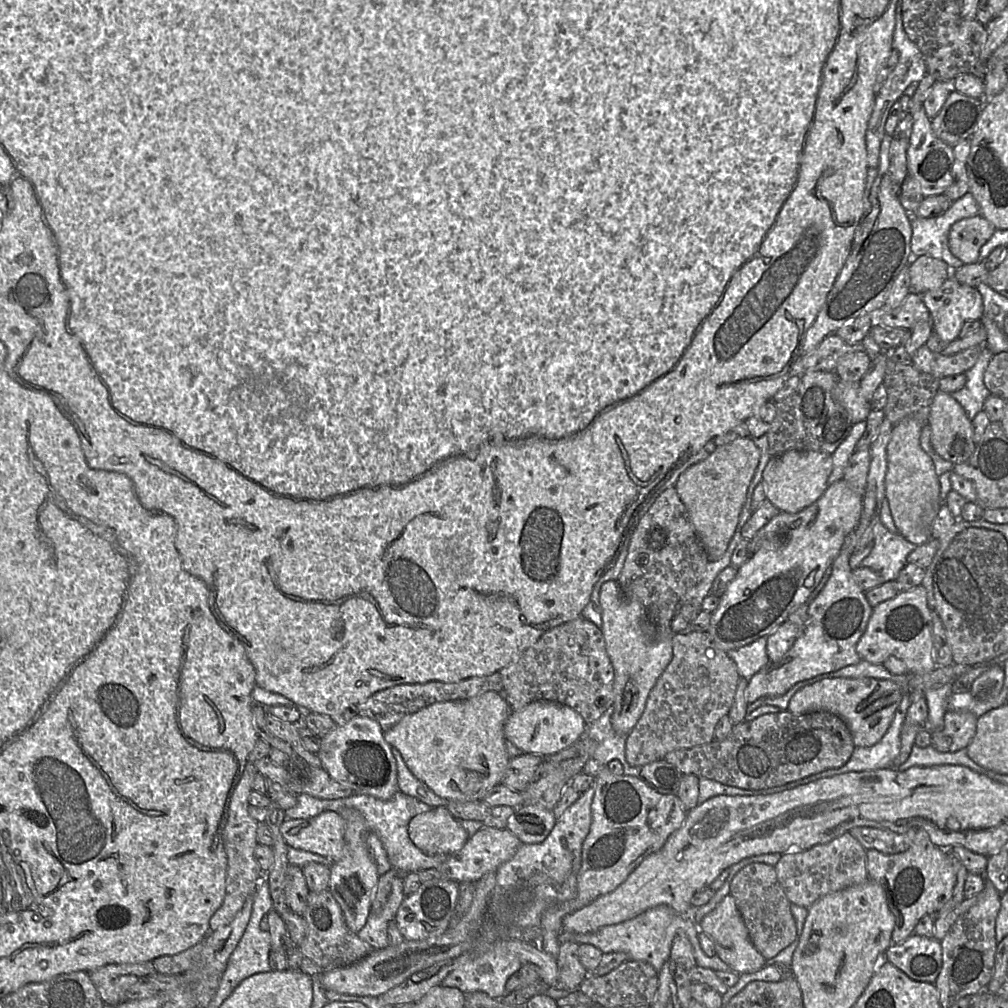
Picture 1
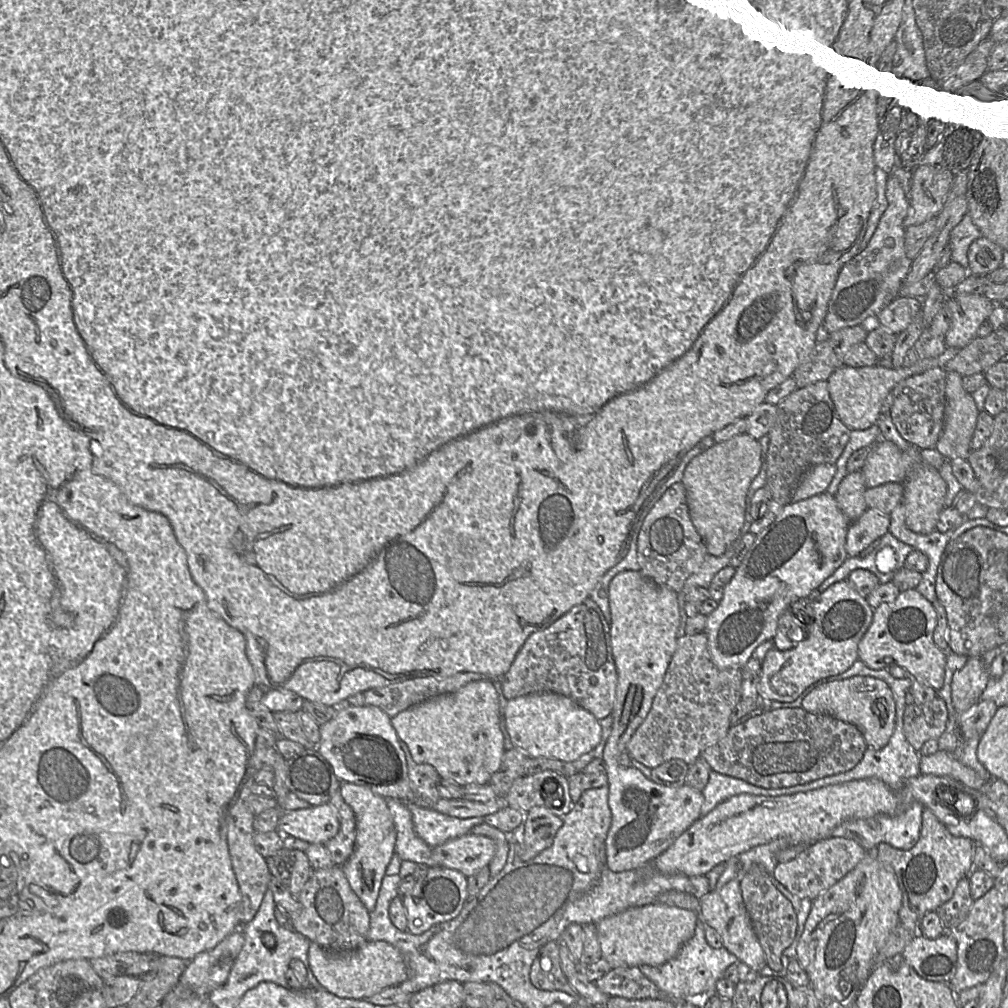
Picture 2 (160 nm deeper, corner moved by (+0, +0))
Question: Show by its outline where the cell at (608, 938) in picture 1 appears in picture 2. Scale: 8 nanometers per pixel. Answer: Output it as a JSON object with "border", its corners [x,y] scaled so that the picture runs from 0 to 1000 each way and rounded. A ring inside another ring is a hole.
{"border":[[[693,910],[688,930],[676,939],[669,950],[654,958],[636,957],[632,960],[652,978],[658,990],[672,993],[674,999],[678,994],[704,990],[703,987],[710,986],[711,973],[731,953],[731,949],[719,939],[708,941],[701,936],[698,916]]]}

